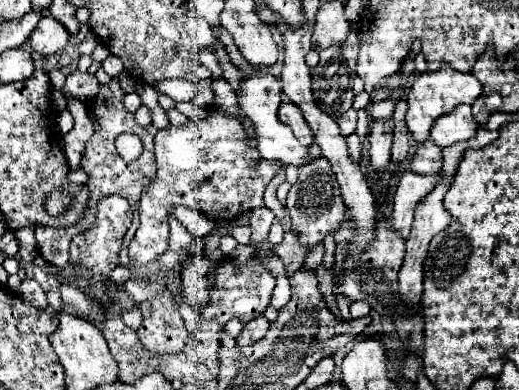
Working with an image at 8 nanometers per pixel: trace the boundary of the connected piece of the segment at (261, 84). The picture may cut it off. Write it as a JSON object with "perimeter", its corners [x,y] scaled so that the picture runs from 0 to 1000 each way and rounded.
{"perimeter":[[[489,172],[486,192],[474,192],[462,203],[455,249],[459,249],[459,274],[466,285],[466,295],[486,315],[489,341],[493,341],[493,377],[501,387],[501,403],[509,408],[532,408],[543,413],[547,423],[582,423],[590,418],[590,408],[597,408],[593,382],[586,382],[586,372],[578,372],[563,341],[563,331],[555,331],[555,321],[547,321],[536,305],[536,274],[539,274],[539,203],[524,197],[520,187],[513,187],[501,172]]]}

